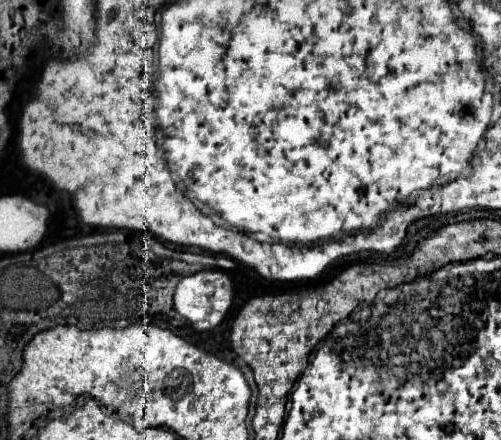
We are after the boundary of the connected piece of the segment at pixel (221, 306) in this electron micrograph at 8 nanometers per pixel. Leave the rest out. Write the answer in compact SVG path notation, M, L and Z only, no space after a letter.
M202 270L192 276L186 276L178 282L174 294L174 308L190 320L197 331L210 330L218 326L232 304L232 278L224 270Z

